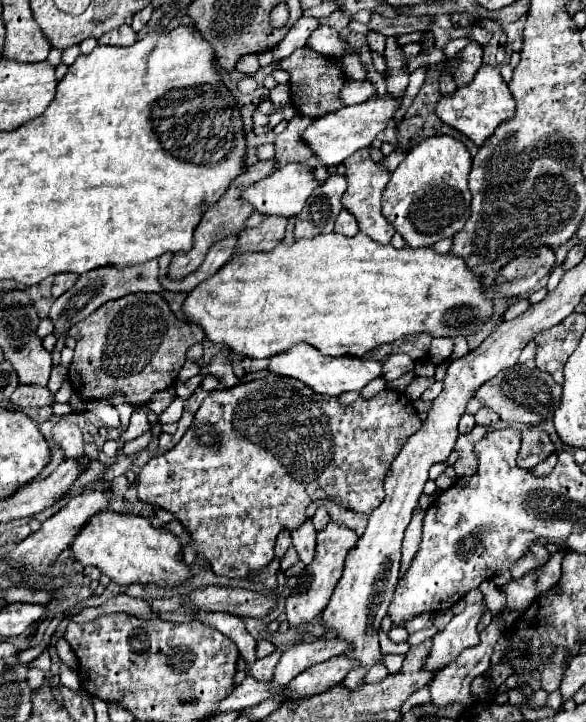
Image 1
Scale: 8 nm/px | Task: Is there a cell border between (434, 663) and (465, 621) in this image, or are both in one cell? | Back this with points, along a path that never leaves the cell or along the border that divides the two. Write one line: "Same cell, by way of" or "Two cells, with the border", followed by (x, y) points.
Same cell, by way of (443, 647)

